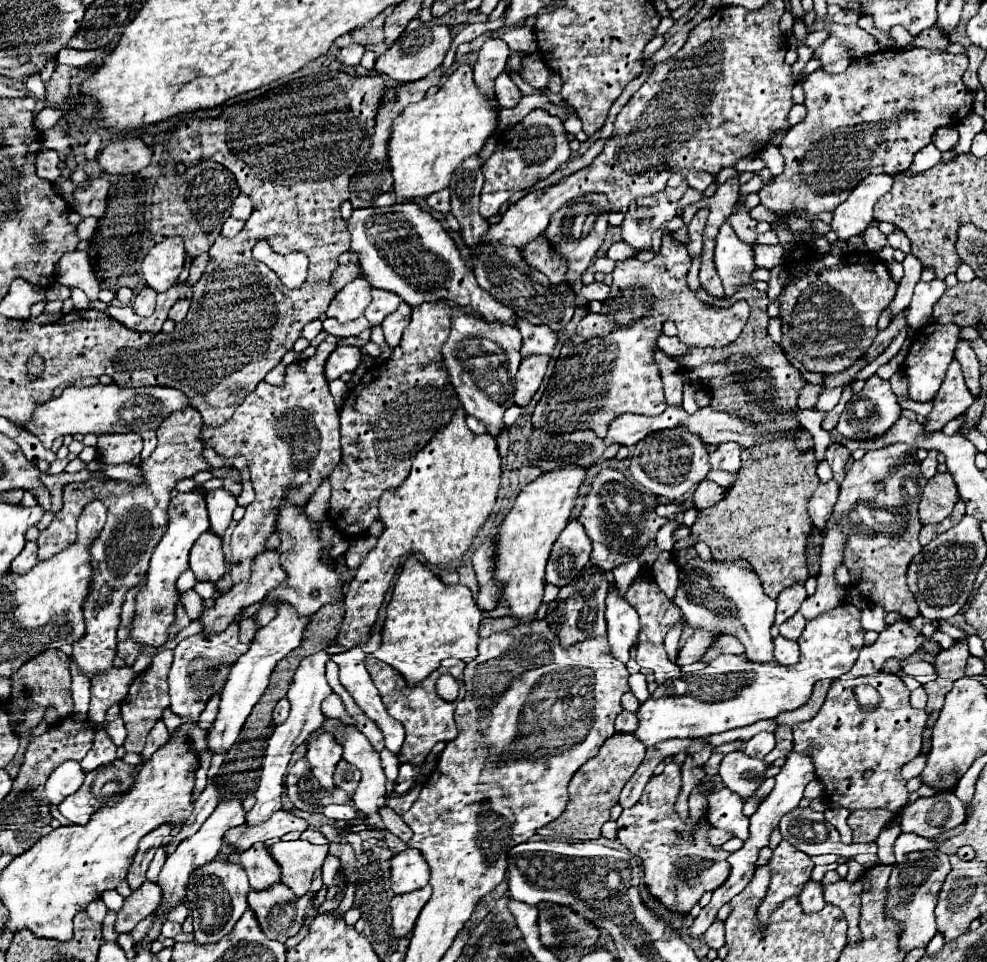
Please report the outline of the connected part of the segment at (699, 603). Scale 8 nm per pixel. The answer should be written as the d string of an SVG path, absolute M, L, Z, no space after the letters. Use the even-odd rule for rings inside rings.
M695 557L687 567L679 571L679 587L675 593L675 605L683 611L685 623L693 629L733 635L745 647L745 657L749 661L777 665L773 655L773 639L769 633L777 603L763 593L761 581L747 567L747 561L719 561L715 557L703 561L701 557Z

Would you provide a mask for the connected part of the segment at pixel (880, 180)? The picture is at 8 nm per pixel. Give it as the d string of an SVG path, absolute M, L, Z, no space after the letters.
M871 175L863 179L851 191L847 201L833 211L831 231L837 233L839 241L847 241L865 231L865 227L873 221L873 205L891 189L891 179L893 177L889 175Z

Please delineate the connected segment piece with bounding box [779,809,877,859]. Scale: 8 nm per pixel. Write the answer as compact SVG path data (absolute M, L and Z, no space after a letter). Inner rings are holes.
M793 809L789 815L783 815L783 819L779 821L779 831L785 841L791 841L795 849L811 857L833 853L847 859L859 853L877 853L877 843L841 843L837 829L827 823L823 813L817 813L813 809Z

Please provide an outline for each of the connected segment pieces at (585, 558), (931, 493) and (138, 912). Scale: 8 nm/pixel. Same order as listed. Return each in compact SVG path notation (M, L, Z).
M571 521L555 541L547 561L545 581L557 587L567 585L589 563L591 539L579 521Z
M937 473L927 481L919 501L921 523L943 521L953 511L955 501L959 501L959 491L953 477L949 473Z
M145 881L125 899L125 905L121 907L115 921L115 931L129 933L143 917L155 913L155 909L159 907L159 897L163 897L159 893L159 885L155 885L155 881Z

